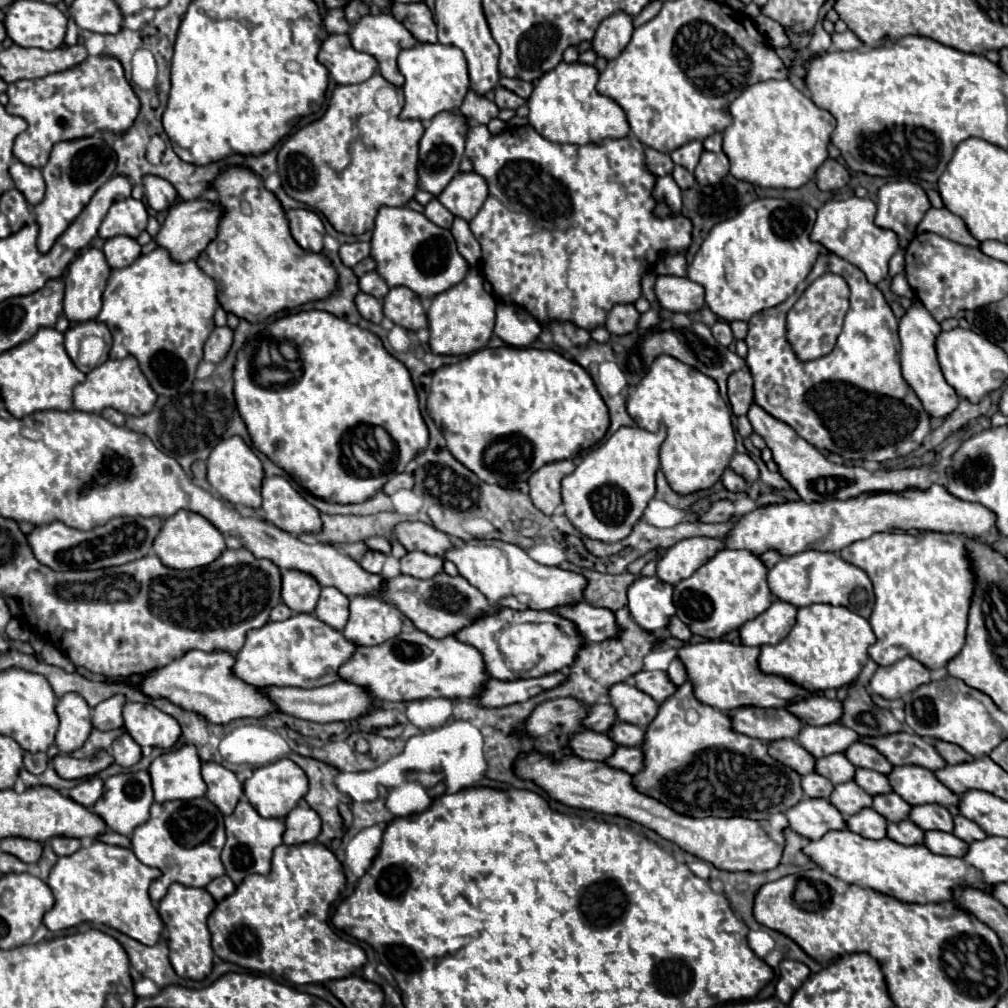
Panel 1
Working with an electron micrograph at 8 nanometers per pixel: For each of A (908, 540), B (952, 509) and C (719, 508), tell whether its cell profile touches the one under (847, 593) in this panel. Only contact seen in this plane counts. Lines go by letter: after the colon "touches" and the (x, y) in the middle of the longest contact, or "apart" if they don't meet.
A: touches (867, 577)
B: touches (813, 549)
C: apart

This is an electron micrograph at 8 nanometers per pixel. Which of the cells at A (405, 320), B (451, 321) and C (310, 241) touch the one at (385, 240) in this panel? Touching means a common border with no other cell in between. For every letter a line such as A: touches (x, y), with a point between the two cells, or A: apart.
A: touches (408, 288)
B: touches (451, 286)
C: apart

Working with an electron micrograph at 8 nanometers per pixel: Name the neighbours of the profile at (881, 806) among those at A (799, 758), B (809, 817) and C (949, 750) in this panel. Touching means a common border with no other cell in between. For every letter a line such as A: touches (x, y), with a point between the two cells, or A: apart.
A: apart
B: apart
C: apart

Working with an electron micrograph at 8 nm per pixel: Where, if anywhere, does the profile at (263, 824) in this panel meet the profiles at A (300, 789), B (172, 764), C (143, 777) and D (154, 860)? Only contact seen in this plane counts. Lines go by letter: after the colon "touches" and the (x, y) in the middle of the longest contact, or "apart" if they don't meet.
A: touches (257, 810)
B: apart
C: apart
D: touches (221, 860)

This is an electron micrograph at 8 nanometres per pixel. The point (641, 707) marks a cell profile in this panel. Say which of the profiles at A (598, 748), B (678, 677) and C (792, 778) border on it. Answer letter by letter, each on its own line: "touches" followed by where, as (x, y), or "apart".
A: apart
B: apart
C: touches (653, 718)

